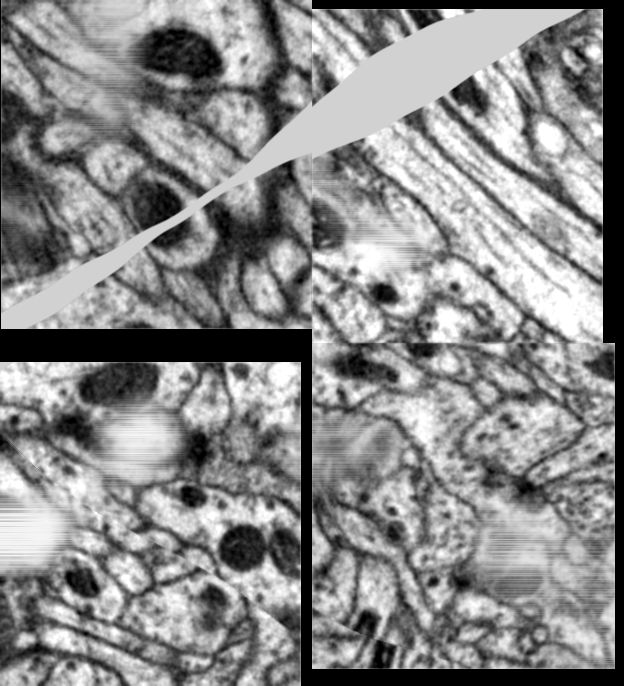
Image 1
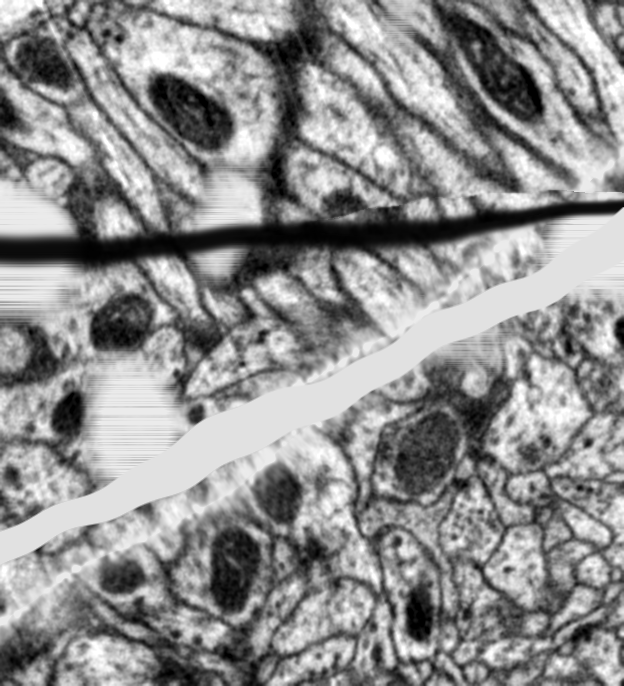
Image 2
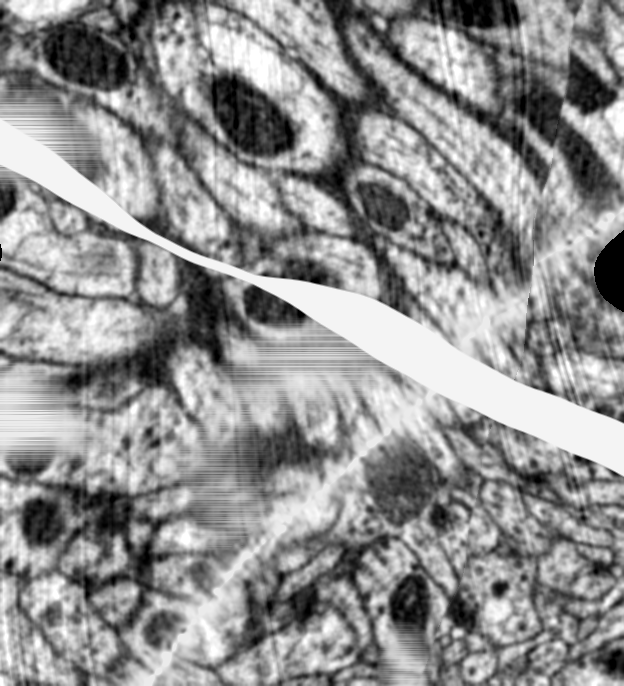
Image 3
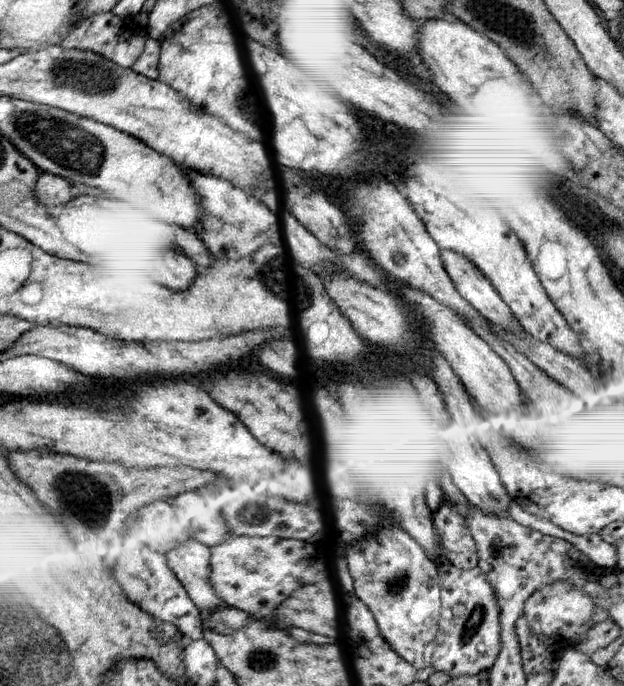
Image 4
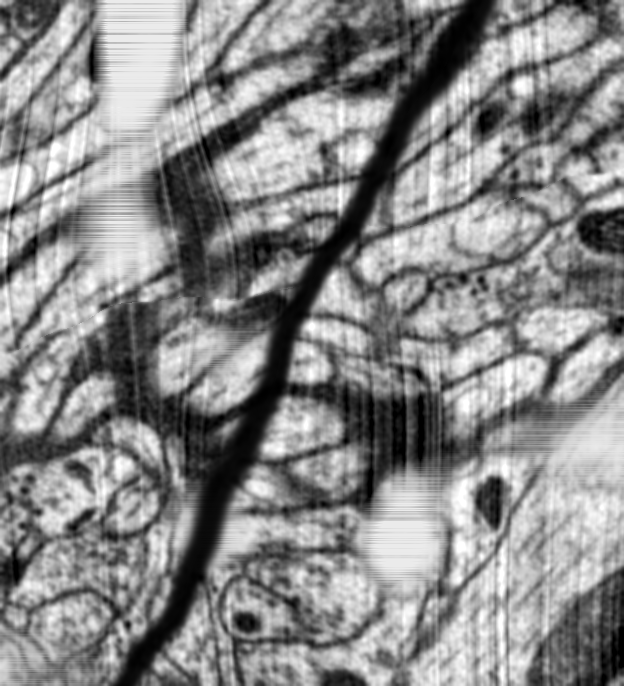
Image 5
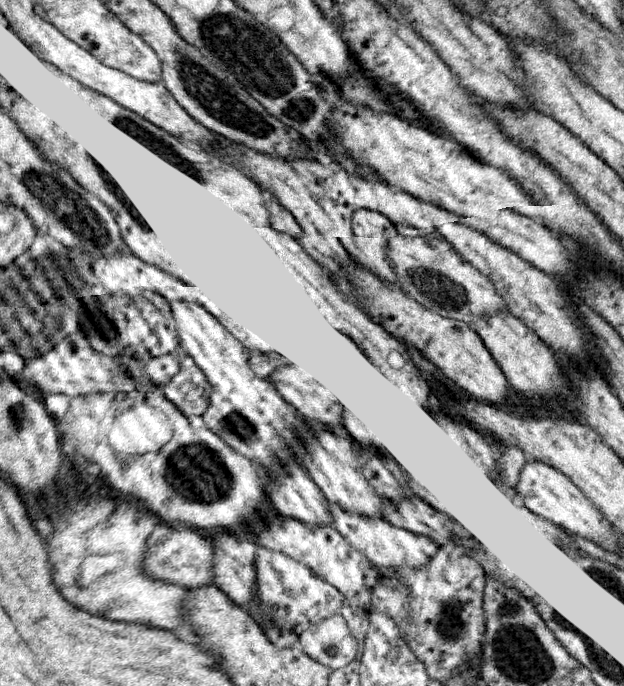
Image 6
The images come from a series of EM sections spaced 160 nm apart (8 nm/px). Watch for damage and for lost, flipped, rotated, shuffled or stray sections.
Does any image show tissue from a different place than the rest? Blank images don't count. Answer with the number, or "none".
none

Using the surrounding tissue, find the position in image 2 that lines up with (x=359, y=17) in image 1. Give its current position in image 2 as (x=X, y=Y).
(x=377, y=31)

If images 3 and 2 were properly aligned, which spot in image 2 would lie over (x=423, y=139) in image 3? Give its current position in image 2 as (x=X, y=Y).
(x=408, y=119)

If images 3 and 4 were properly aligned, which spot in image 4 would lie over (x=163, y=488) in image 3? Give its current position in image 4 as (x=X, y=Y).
(x=196, y=461)

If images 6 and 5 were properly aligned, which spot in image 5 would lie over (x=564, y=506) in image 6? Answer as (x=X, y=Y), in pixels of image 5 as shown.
(x=113, y=531)

